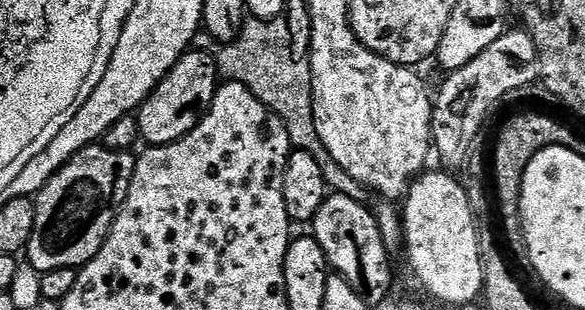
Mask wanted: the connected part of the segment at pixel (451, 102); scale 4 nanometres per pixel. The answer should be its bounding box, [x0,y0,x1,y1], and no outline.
[430,29,539,167]

